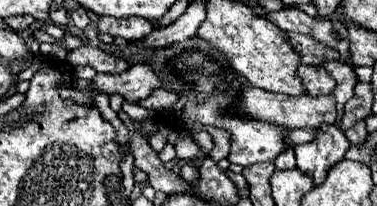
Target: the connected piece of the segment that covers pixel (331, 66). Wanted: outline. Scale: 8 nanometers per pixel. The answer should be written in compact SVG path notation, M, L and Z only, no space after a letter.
M324 61L324 63L318 63L314 67L324 69L336 81L336 87L334 87L332 95L336 99L336 111L338 111L336 119L340 121L344 105L354 95L354 85L358 83L358 79L354 75L354 69L350 65L346 65L346 63L340 63L340 61Z

